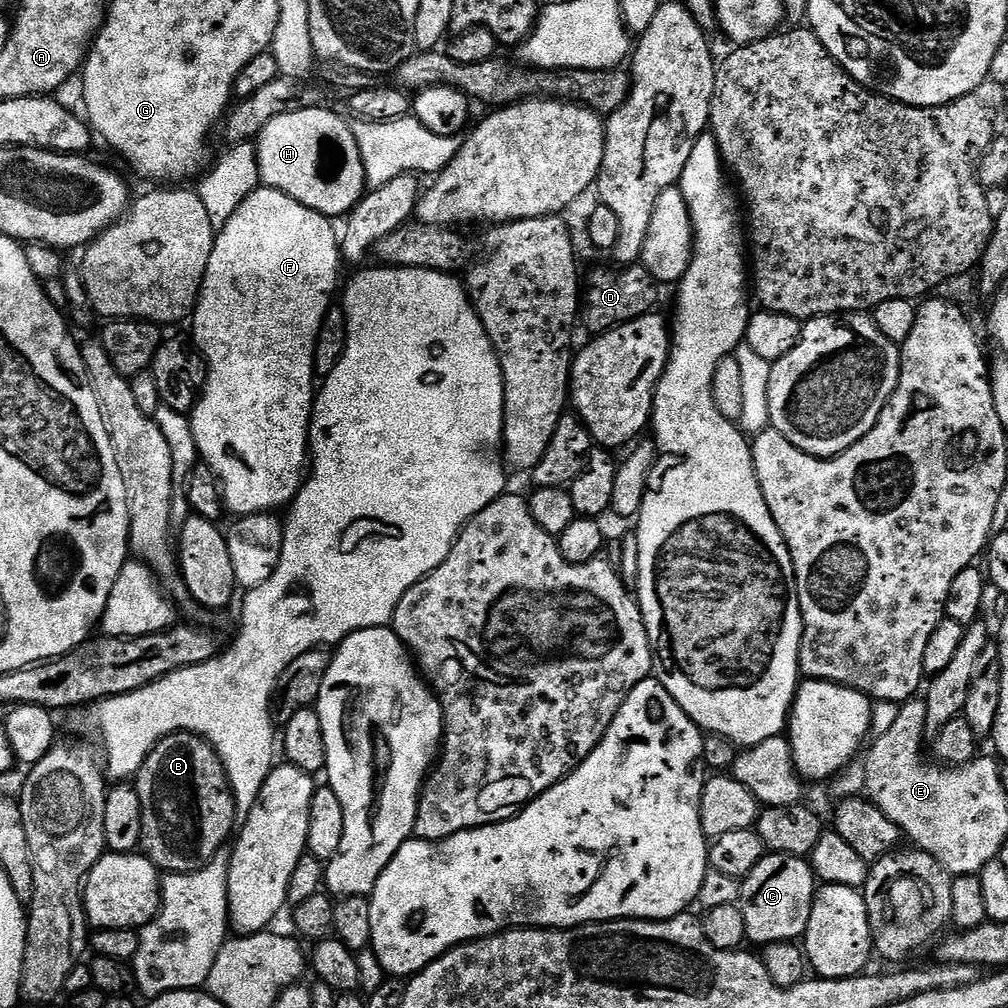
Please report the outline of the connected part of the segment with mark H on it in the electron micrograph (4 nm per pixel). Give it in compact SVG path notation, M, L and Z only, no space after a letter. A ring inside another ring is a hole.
M328 106L278 114L260 131L256 162L263 187L282 190L294 202L302 202L302 206L329 218L347 217L366 191L358 142L346 120L344 124Z

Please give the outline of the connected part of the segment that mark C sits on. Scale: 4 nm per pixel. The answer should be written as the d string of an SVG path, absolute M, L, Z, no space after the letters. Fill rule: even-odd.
M777 852L765 854L740 885L740 909L746 918L746 934L757 946L801 939L810 922L810 910L818 891L816 875L805 857Z

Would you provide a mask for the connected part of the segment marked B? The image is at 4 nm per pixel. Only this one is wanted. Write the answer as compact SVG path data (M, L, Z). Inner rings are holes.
M171 732L158 741L148 751L148 757L136 773L134 787L142 802L140 848L143 855L165 873L197 872L199 868L206 867L212 859L221 855L223 848L220 847L229 843L237 827L236 803L224 761L204 737L195 736L193 732Z

